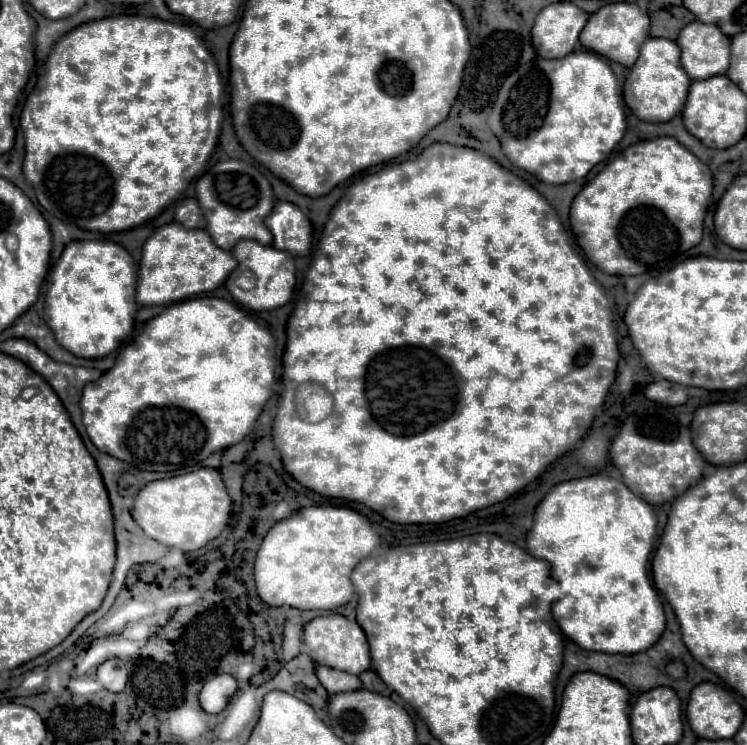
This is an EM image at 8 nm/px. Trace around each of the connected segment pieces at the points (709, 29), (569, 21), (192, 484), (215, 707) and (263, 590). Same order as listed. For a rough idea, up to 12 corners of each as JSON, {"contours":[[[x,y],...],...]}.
{"contours":[[[697,20],[681,30],[681,66],[689,78],[725,74],[729,36]],[[573,2],[543,8],[531,38],[541,58],[573,52],[589,14]],[[219,470],[143,486],[131,516],[149,538],[195,552],[225,530]],[[229,674],[213,676],[201,690],[205,712],[221,712],[237,692]],[[297,510],[255,558],[269,606],[335,610],[377,546],[363,514]]]}

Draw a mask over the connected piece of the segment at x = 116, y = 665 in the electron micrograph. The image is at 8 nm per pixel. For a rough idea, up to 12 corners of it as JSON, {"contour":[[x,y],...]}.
{"contour":[[119,658],[97,668],[97,680],[109,692],[121,692],[129,672]]}

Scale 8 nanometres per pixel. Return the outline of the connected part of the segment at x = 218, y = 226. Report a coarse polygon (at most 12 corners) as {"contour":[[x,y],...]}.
{"contour":[[243,160],[219,162],[195,190],[207,232],[231,250],[271,244],[275,196]]}

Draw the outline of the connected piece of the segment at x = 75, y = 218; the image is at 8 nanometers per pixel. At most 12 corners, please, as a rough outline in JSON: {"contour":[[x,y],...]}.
{"contour":[[187,24],[59,38],[23,174],[123,232],[205,172],[228,83]]}

